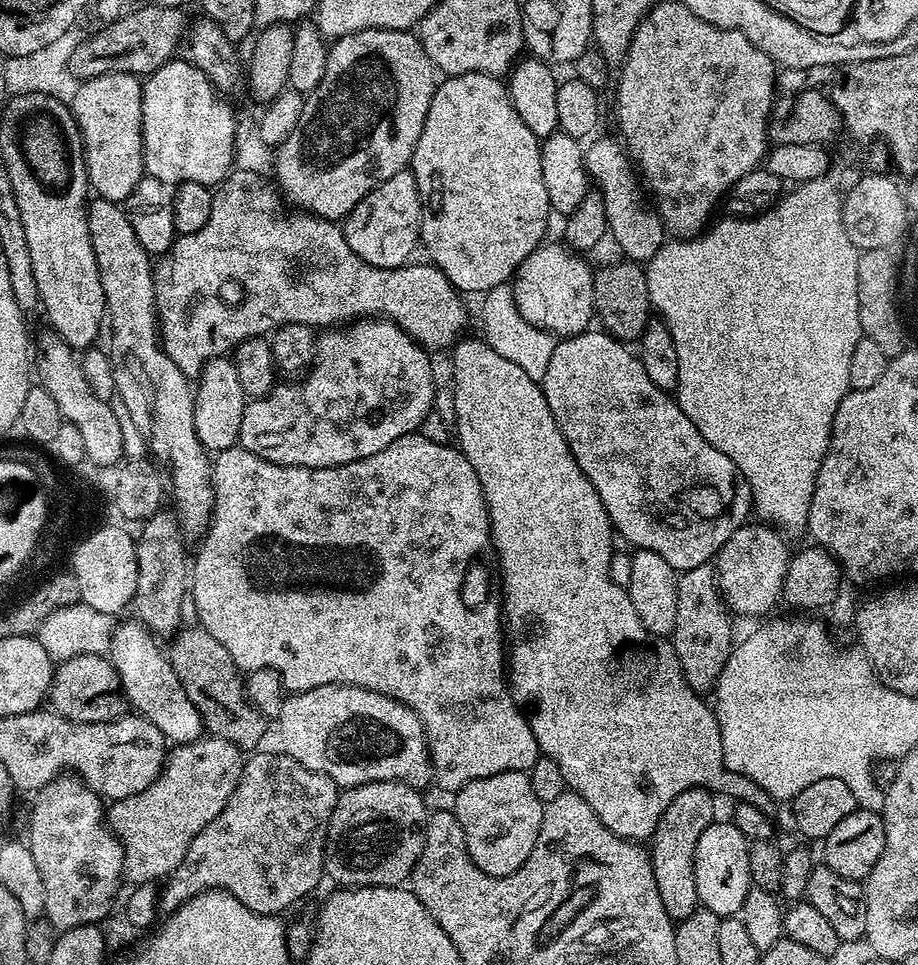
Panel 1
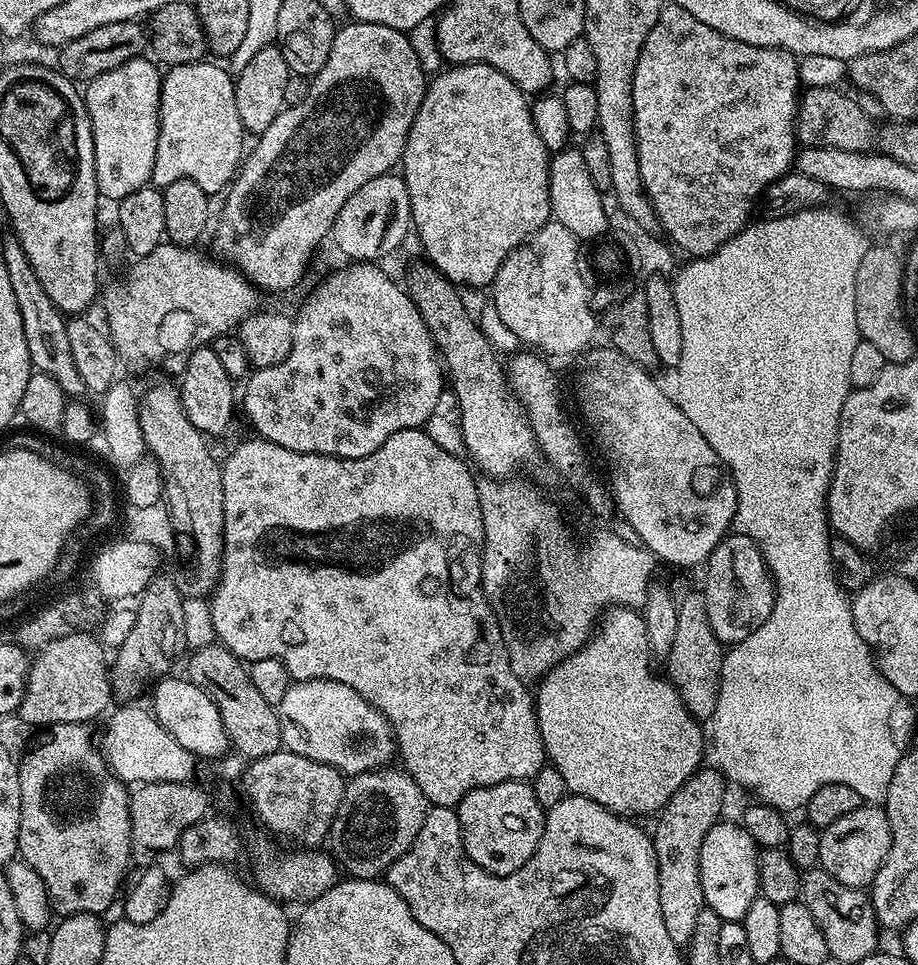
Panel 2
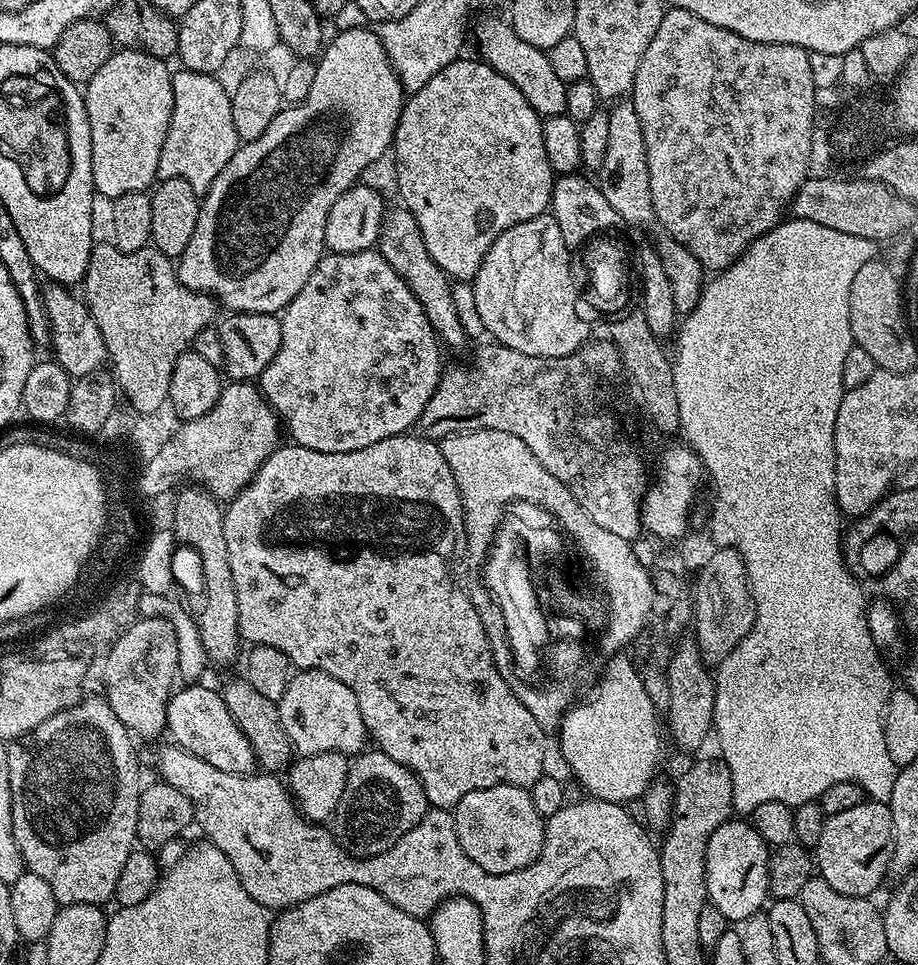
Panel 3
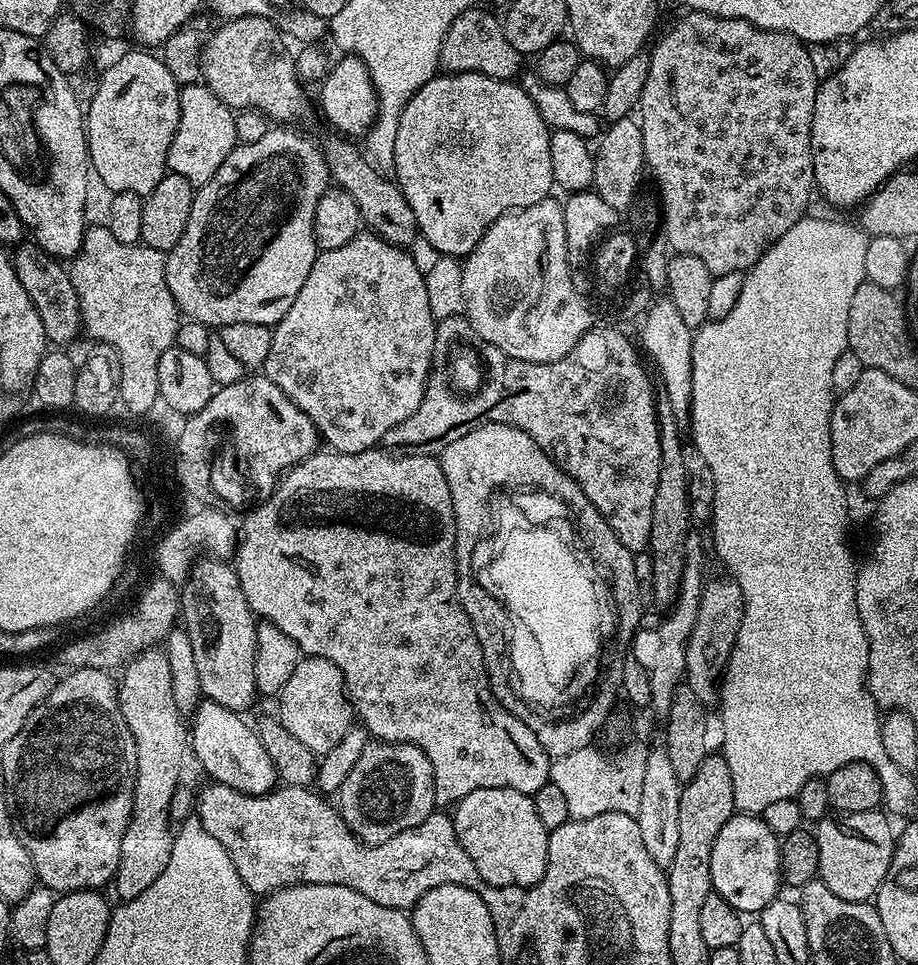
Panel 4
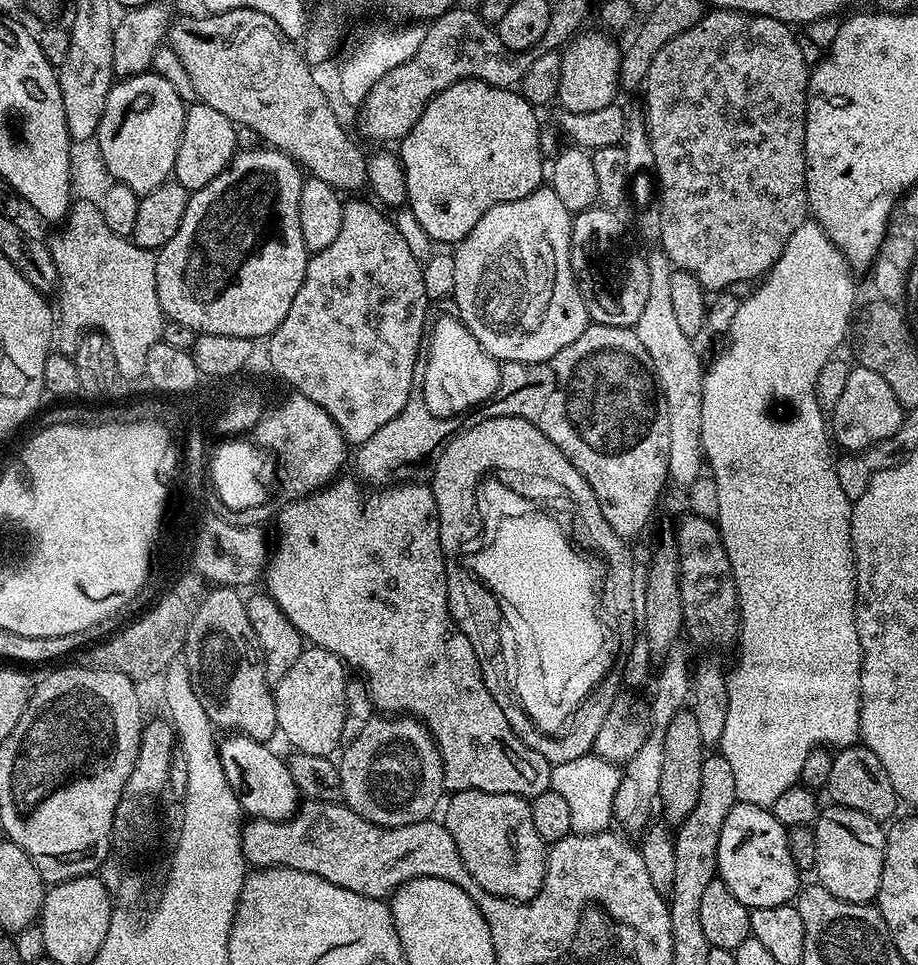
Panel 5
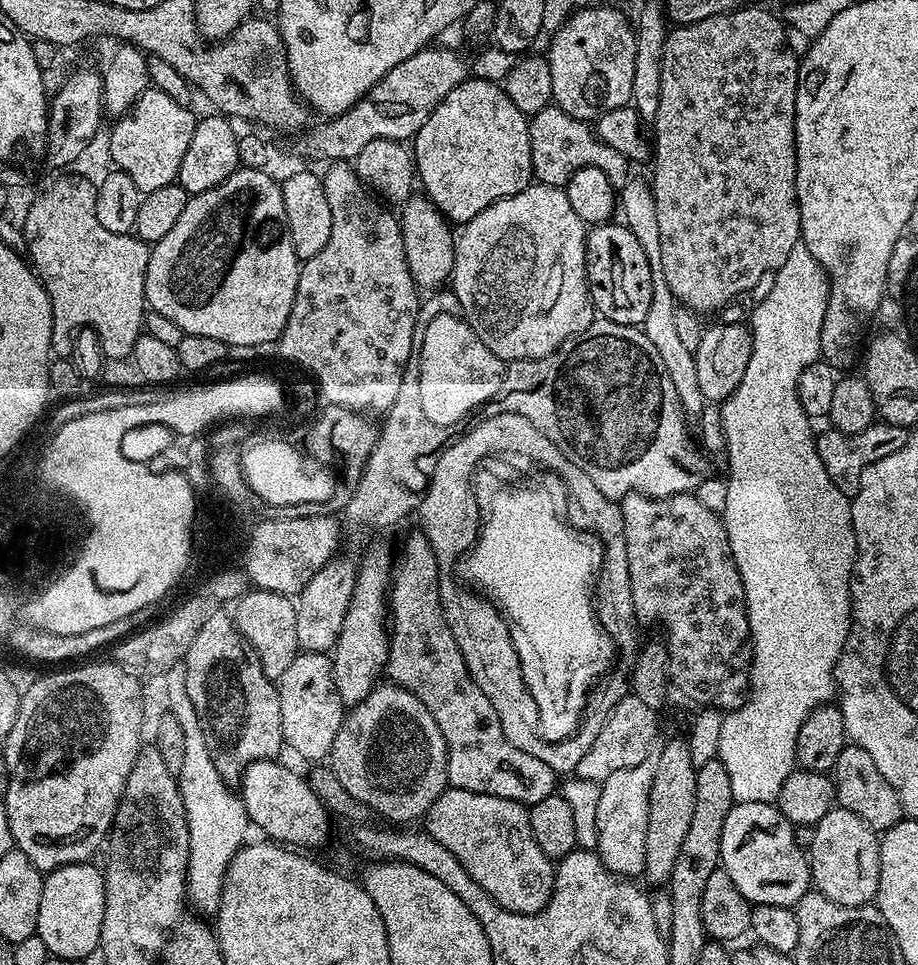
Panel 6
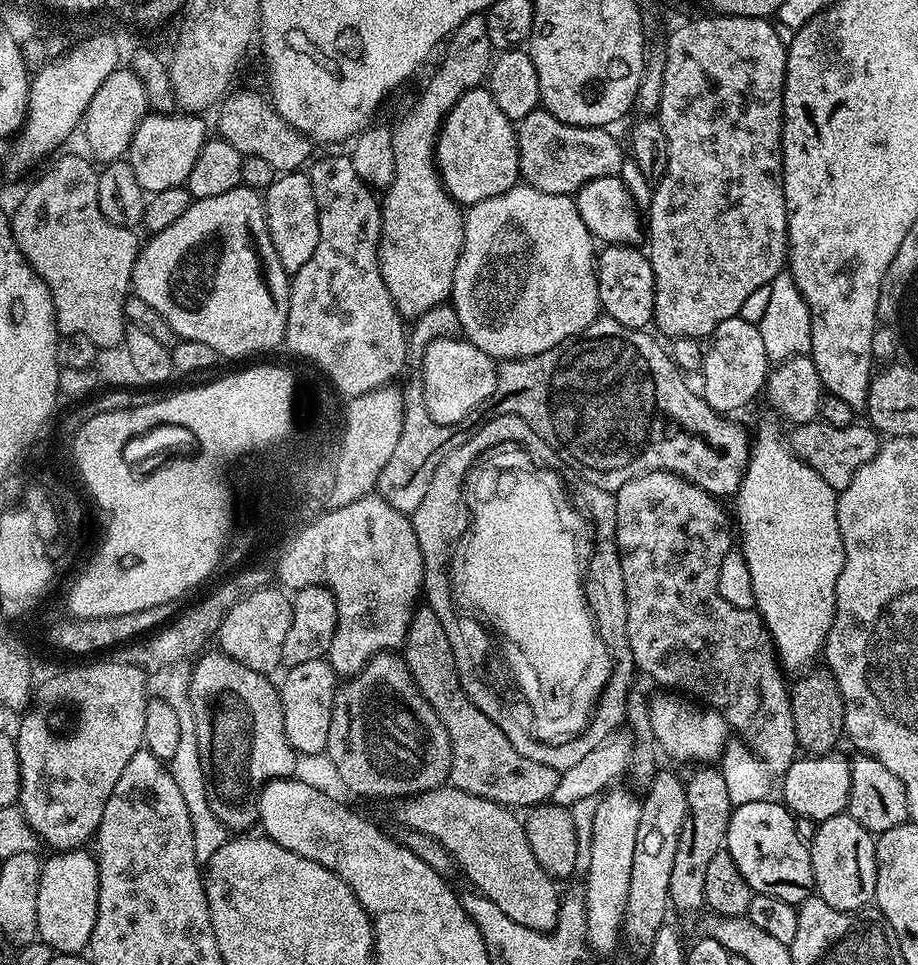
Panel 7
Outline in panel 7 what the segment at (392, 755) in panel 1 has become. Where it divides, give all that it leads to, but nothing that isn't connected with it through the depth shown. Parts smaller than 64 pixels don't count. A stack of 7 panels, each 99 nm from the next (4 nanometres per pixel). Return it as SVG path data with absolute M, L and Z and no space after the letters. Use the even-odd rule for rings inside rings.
M327 659L311 660L310 662L302 662L302 666L294 666L287 669L283 673L284 685L279 685L280 701L282 702L282 714L284 715L284 729L286 730L286 738L290 742L290 746L298 754L304 752L308 756L316 756L325 751L330 738L330 718L332 717L332 707L334 706L334 698L338 687L338 677L336 672L328 665Z

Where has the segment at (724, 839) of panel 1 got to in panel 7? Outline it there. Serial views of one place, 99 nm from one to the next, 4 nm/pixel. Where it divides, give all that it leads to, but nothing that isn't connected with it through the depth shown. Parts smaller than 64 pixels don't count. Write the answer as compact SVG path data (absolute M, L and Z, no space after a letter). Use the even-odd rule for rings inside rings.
M775 799L735 805L728 823L726 850L734 858L742 878L753 893L770 894L782 902L799 905L813 891L812 853L809 845L798 838L796 817Z

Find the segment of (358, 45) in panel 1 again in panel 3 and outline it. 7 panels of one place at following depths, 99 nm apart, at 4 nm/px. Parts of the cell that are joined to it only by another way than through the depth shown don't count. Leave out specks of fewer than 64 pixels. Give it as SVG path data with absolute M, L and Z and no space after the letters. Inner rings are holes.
M363 26L337 31L335 33L336 37L332 41L330 39L327 41L326 47L318 56L314 82L310 86L310 94L306 94L306 98L300 104L281 107L279 114L274 118L274 122L270 122L270 126L266 126L262 138L254 138L241 143L240 147L236 149L234 158L230 158L230 162L226 162L222 174L218 174L218 178L214 178L210 190L203 193L200 202L200 213L198 214L198 226L194 226L194 235L190 237L190 243L187 244L186 250L178 258L176 264L178 278L191 292L205 292L207 296L212 297L223 307L225 304L229 313L271 312L280 314L287 308L289 302L295 298L298 290L302 290L302 286L306 286L306 278L310 278L310 274L314 274L318 262L326 255L324 247L326 214L330 210L330 206L334 206L334 202L338 202L338 198L342 198L342 194L346 190L354 187L357 181L363 177L360 175L375 160L383 158L384 151L387 148L389 151L393 147L398 120L404 109L405 88L399 80L395 67L391 64L391 60L387 56L387 50L383 48L377 33L372 28L371 30L369 28Z

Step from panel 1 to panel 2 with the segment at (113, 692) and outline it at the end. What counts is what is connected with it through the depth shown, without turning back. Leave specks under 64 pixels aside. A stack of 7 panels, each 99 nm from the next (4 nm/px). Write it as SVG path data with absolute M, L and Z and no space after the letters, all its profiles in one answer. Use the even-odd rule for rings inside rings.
M81 630L79 632L71 632L68 636L63 636L62 638L58 638L54 642L50 642L45 646L45 648L39 649L38 655L40 656L31 661L30 667L28 669L28 685L26 686L26 690L24 691L24 697L22 698L22 702L20 703L18 709L18 716L21 716L22 719L25 720L28 724L45 724L45 726L51 726L54 724L88 724L92 722L92 719L95 716L103 717L105 713L109 711L108 703L111 700L114 700L114 693L112 691L112 677L110 675L110 660L104 657L104 650L106 650L105 645L101 643L99 639L95 636L91 636L91 631Z

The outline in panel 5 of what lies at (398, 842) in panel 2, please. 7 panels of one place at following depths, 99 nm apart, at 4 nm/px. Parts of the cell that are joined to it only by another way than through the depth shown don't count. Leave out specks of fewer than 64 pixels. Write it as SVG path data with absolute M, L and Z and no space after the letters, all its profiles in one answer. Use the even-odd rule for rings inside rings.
M403 714L366 722L362 734L343 745L338 767L343 803L366 822L383 828L410 826L429 819L440 795L446 792L442 758L432 735L419 720Z

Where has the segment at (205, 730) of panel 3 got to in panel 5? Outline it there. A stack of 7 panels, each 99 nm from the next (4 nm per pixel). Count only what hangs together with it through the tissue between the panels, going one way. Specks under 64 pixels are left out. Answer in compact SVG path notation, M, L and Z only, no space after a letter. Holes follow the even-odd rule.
M228 734L219 741L222 770L226 770L226 780L234 790L241 809L249 817L258 820L288 820L297 810L302 797L290 778L290 770L285 757L268 749L262 740L249 736Z

